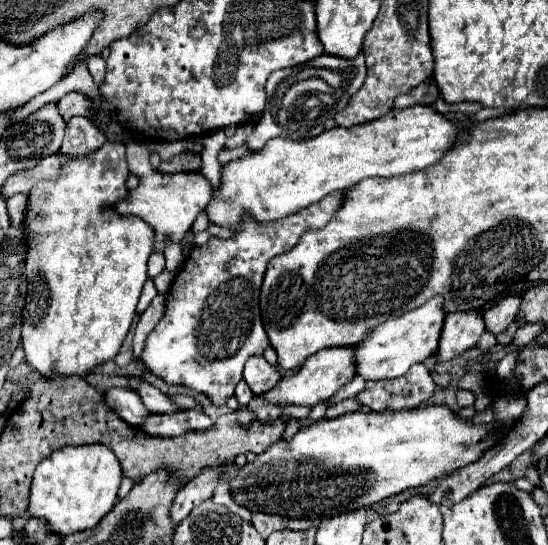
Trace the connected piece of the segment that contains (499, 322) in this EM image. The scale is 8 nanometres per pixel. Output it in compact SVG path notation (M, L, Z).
M515 292L515 294L509 294L509 296L501 298L495 306L491 306L483 314L485 324L487 324L487 330L493 332L493 334L503 332L515 320L515 316L519 312L519 304L521 304L521 294Z

